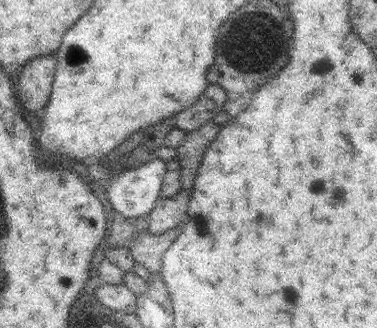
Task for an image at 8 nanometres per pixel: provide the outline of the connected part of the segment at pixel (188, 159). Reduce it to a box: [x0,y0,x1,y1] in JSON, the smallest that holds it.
[177,120,219,192]

